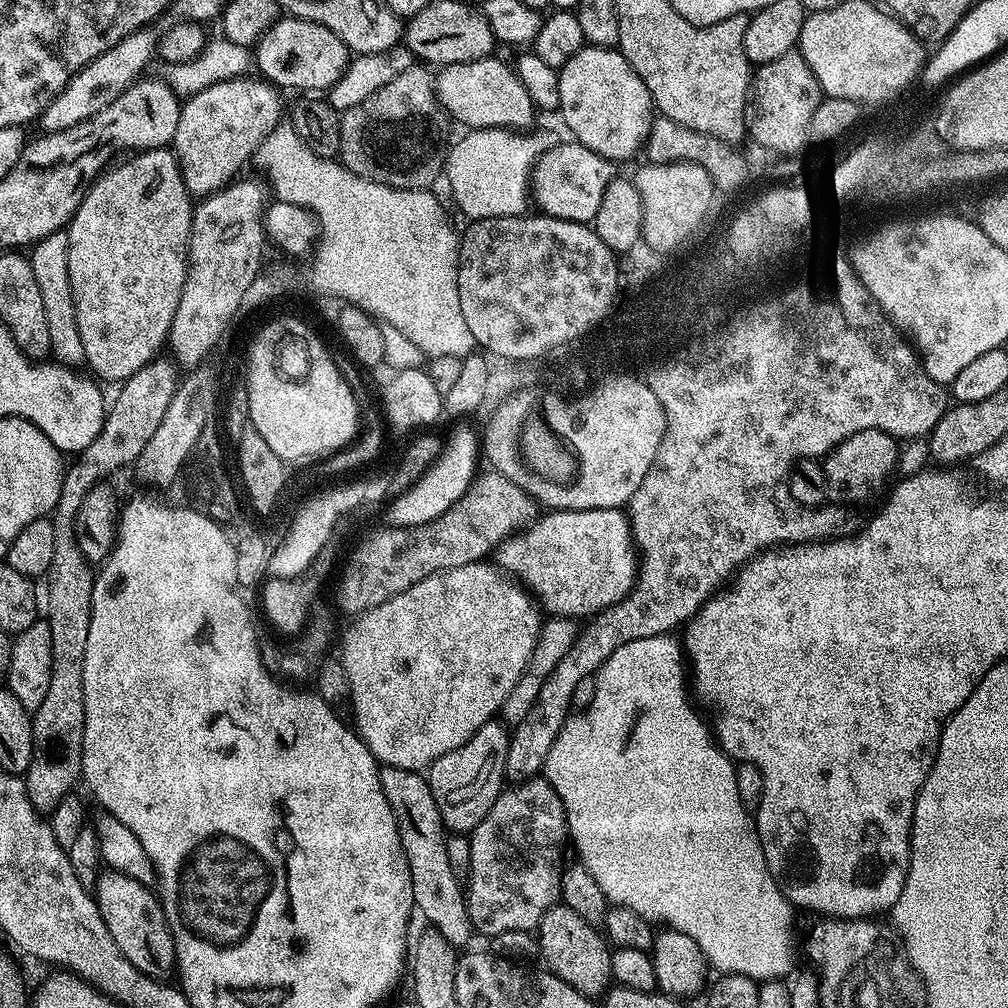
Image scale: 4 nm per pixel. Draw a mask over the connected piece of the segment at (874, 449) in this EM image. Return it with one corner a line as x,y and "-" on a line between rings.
877,428
858,430
858,434
850,434
850,438
834,446
822,460
828,500
836,506
849,506
848,504
864,504
867,500
874,499
880,491
883,493
889,487
893,479
892,471
900,460
899,446
901,447
897,437

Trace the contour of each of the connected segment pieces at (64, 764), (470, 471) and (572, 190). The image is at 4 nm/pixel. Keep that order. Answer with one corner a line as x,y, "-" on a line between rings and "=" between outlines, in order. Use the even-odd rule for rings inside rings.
157,358
149,362
146,366
142,366
142,370
138,370
138,374
134,374
129,380
123,381
119,385
120,393
116,397
111,397
110,403
107,405
104,413
104,421
102,422
102,430
98,430
98,438
94,438
94,442
90,442
90,446
86,446
86,450
82,450
75,457
76,460
73,464
67,465
64,481
62,482
62,490
58,494
58,502
54,509
54,515
51,517
52,525
54,526
54,562
50,562
50,570
46,577
46,583
48,583
48,613
46,613
46,619
50,626
50,650
52,651
52,673
50,674
50,686
46,690
46,699
42,701
42,706
38,706
38,710
31,713
32,717
32,761
28,767
26,775
23,777
24,785
28,788
28,797
32,803
33,808
41,814
52,814
59,809
62,801
73,791
72,788
82,776
82,738
84,737
84,723
86,722
86,710
84,709
84,679
82,678
82,670
84,669
84,663
86,662
86,638
90,634
90,610
92,609
92,582
94,579
93,567
85,560
84,555
80,553
80,547
76,545
76,529
74,527
76,522
76,515
78,514
78,506
82,506
82,501
85,500
86,494
90,494
90,490
101,487
105,483
104,480
107,476
112,476
124,463
129,461
135,461
140,459
142,450
145,450
145,440
149,440
154,434
154,430
157,429
157,425
162,423
162,417
166,414
166,406
168,404
168,398
176,390
178,383
178,375
176,376
177,365
173,363
171,359
163,360
163,358
=
466,422
458,423
445,437
442,451
433,464
409,489
393,497
384,514
383,523
394,529
410,529
438,519
462,496
468,492
478,474
478,458
482,456
482,438
=
575,142
567,143
553,143
536,159
534,179
530,184
534,204
535,207
536,204
540,207
537,209
541,213
588,224
595,221
598,206
602,206
602,194
606,194
606,186
611,180
617,179
617,165
586,146

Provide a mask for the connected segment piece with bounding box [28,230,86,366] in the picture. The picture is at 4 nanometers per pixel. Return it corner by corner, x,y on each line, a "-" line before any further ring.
61,230
54,232
37,240
31,245
28,261
30,266
34,266
34,279
38,281
38,291
42,294
42,306
46,309
46,323
50,330
50,353
51,359
55,363
65,366
80,366
84,364
86,350
82,347
82,334
78,334
78,314
74,310
74,290
70,286
70,242
68,241
67,231

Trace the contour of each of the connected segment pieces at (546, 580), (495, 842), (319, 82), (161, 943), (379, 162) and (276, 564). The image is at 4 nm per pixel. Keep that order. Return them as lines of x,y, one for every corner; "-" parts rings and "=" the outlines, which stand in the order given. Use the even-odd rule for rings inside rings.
619,508
577,512
552,510
546,515
548,516
542,516
537,522
530,524
526,531
517,533
500,545
499,567
522,582
525,589
538,601
539,607
554,616
591,618
597,612
624,600
638,577
638,548
634,543
629,517
=
543,778
523,781
501,791
486,818
470,833
470,866
466,873
466,899
473,929
486,938
510,930
532,932
539,929
542,914
560,900
560,851
569,839
568,823
558,794
=
280,18
271,28
267,28
254,45
254,64
260,67
259,75
271,82
277,89
297,88
300,94
324,94
334,86
340,75
348,69
350,51
342,40
318,22
=
111,870
103,871
94,887
94,899
98,910
102,914
102,922
106,922
106,930
110,930
110,938
122,950
122,954
142,974
161,982
169,979
168,975
177,971
176,943
172,937
172,931
168,928
168,920
164,916
163,907
158,899
157,893
151,887
144,887
134,878
126,878
126,874
=
413,66
402,70
394,82
386,82
382,90
374,90
370,98
358,106
350,106
340,118
339,163
354,174
392,188
415,188
428,190
436,179
441,179
446,168
450,139
448,140
450,117
436,96
436,81
433,73
424,66
=
391,475
380,476
370,480
360,480
352,484
339,485
332,494
312,502
297,518
295,525
289,528
284,540
272,554
268,564
268,576
288,579
298,576
318,557
323,546
331,541
331,534
340,518
358,508
383,502
393,493

